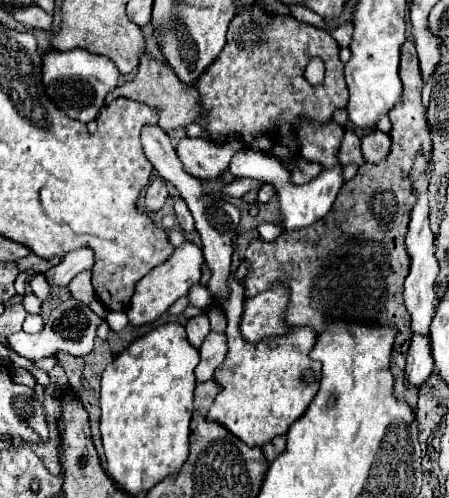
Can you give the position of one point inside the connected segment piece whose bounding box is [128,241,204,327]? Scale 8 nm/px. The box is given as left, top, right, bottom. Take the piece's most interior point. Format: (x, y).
(155, 292)

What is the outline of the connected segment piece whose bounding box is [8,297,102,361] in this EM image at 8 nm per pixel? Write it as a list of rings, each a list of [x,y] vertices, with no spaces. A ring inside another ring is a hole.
[[[66,299],[62,301],[56,309],[50,311],[50,315],[46,317],[44,329],[38,335],[30,335],[24,331],[18,331],[14,335],[8,337],[8,349],[30,359],[30,361],[38,361],[44,359],[48,355],[56,355],[58,351],[66,351],[74,357],[86,357],[92,347],[94,347],[94,339],[96,339],[96,327],[102,323],[102,319],[98,315],[94,315],[90,311],[90,307],[78,303],[76,299]]]

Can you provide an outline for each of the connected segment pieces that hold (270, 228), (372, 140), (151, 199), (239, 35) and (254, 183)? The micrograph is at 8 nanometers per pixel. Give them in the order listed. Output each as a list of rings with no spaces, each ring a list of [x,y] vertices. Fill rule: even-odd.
[[[279,222],[277,224],[273,223],[264,223],[261,224],[258,228],[259,236],[266,241],[275,241],[280,234],[283,232],[282,224]]]
[[[378,129],[362,137],[362,155],[370,163],[378,163],[390,153],[390,137]]]
[[[156,177],[150,183],[148,191],[146,191],[146,209],[148,209],[150,213],[158,211],[158,209],[164,205],[164,201],[167,200],[167,197],[168,190],[165,181],[160,177]]]
[[[248,5],[244,11],[240,11],[238,17],[228,27],[228,43],[218,55],[218,59],[202,73],[202,77],[196,83],[196,89],[200,91],[202,99],[206,99],[206,107],[210,107],[210,119],[198,123],[206,129],[210,139],[222,139],[228,141],[232,137],[240,137],[246,147],[262,153],[270,153],[278,157],[278,161],[290,161],[298,157],[298,141],[294,133],[294,119],[308,117],[316,119],[320,123],[326,123],[332,119],[334,109],[346,107],[348,103],[348,91],[346,83],[342,79],[342,67],[344,63],[338,57],[340,49],[338,43],[330,37],[330,33],[316,29],[312,25],[300,23],[294,17],[272,17],[264,13],[262,9]],[[312,57],[320,57],[326,65],[326,75],[322,85],[310,85],[304,79],[304,69]]]
[[[240,177],[240,179],[234,179],[232,183],[228,183],[228,185],[224,187],[224,193],[226,193],[226,195],[232,195],[232,197],[242,197],[242,195],[246,195],[246,193],[252,191],[252,189],[260,189],[264,183],[266,183],[266,181],[262,181],[262,179]]]

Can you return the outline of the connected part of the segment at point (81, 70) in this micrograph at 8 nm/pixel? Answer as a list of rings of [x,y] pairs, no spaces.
[[[86,49],[72,51],[48,51],[44,55],[44,87],[50,99],[72,119],[88,123],[94,121],[106,95],[118,85],[118,67],[102,55],[88,53]]]

